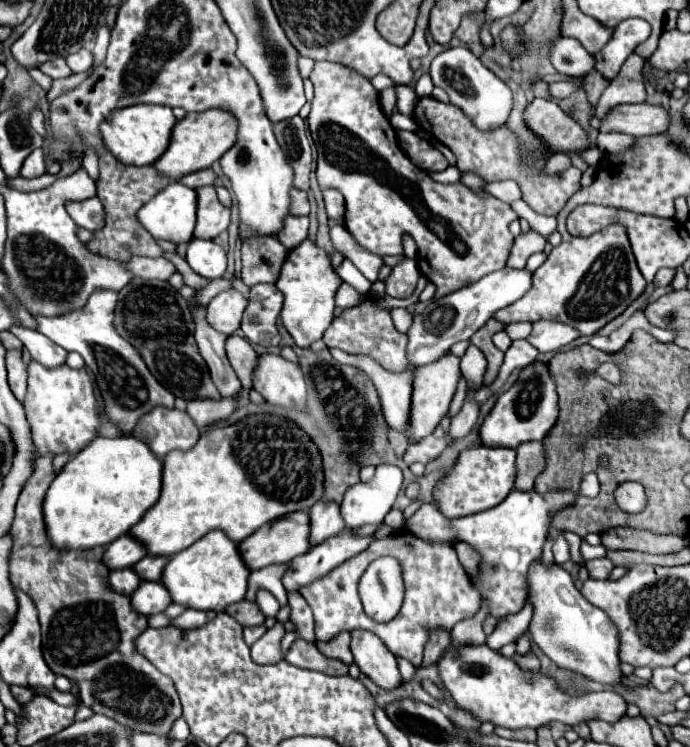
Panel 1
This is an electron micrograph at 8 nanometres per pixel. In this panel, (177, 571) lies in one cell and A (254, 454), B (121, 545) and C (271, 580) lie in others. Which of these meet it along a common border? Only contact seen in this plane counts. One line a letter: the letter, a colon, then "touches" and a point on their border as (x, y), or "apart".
A: touches (204, 535)
B: apart
C: touches (248, 584)

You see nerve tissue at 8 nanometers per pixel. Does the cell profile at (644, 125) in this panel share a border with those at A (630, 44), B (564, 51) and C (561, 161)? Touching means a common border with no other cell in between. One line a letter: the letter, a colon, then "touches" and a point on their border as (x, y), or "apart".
A: apart
B: apart
C: apart

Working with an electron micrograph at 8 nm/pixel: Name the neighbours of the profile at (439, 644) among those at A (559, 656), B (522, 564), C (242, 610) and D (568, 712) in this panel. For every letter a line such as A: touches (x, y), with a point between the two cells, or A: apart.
A: apart
B: touches (449, 640)
C: apart
D: touches (441, 656)

